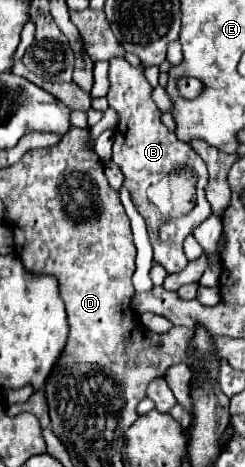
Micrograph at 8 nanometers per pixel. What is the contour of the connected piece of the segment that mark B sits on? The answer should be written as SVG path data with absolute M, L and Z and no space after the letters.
M114 57L114 61L110 61L108 79L108 105L120 117L114 131L112 161L122 169L122 187L130 191L138 213L146 219L154 261L172 263L170 271L180 271L180 263L188 263L182 253L184 239L192 235L196 225L212 215L210 203L206 201L206 163L190 145L178 141L174 131L160 123L160 109L150 97L152 87L142 75L142 67L132 67L124 57Z

